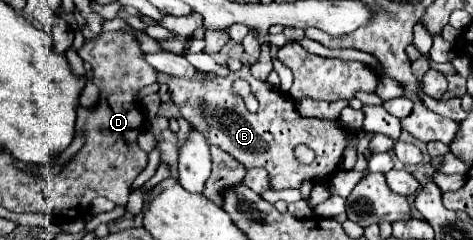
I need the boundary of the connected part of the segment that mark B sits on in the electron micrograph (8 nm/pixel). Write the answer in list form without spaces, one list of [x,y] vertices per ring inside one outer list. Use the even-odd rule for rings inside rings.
[[[242,65],[240,71],[230,73],[228,77],[216,77],[214,81],[204,81],[198,77],[170,77],[168,87],[170,95],[176,97],[176,105],[180,105],[180,115],[190,123],[192,129],[200,129],[200,133],[208,137],[210,145],[230,153],[244,167],[268,169],[270,185],[274,189],[300,189],[304,181],[316,181],[318,177],[330,179],[334,171],[340,169],[344,149],[350,145],[350,131],[346,127],[332,119],[302,117],[296,111],[296,101],[292,101],[288,93],[270,87],[266,81],[254,79],[250,65]],[[236,79],[246,79],[252,85],[252,93],[260,103],[256,113],[250,113],[242,97],[232,93],[232,83]],[[296,145],[310,147],[315,153],[314,161],[302,165],[294,155]]]

